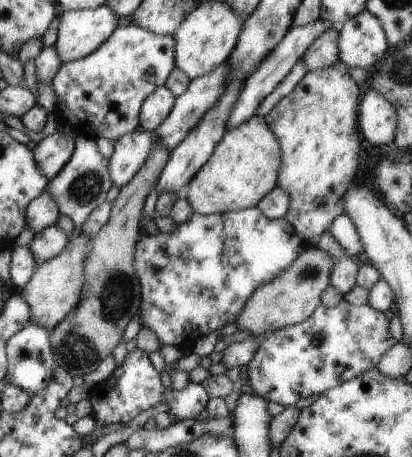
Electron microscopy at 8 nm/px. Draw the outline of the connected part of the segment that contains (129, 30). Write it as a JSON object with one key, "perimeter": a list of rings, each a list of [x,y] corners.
{"perimeter":[[[135,25],[117,26],[115,31],[94,52],[84,58],[67,61],[59,68],[52,84],[58,97],[57,120],[73,126],[76,134],[97,139],[118,140],[140,126],[143,102],[157,88],[165,85],[175,65],[176,41],[173,35],[157,35],[151,30]]]}

